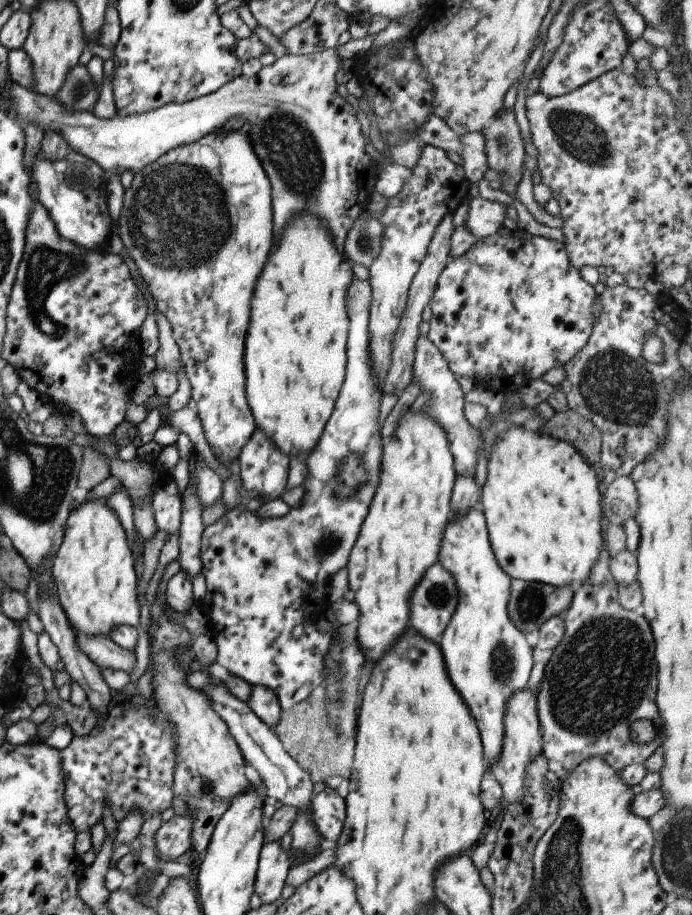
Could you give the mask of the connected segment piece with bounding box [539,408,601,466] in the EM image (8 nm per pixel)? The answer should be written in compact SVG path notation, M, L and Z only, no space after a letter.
M569 408L556 412L539 430L544 435L553 436L575 446L591 466L600 460L601 432L590 419L575 410Z

